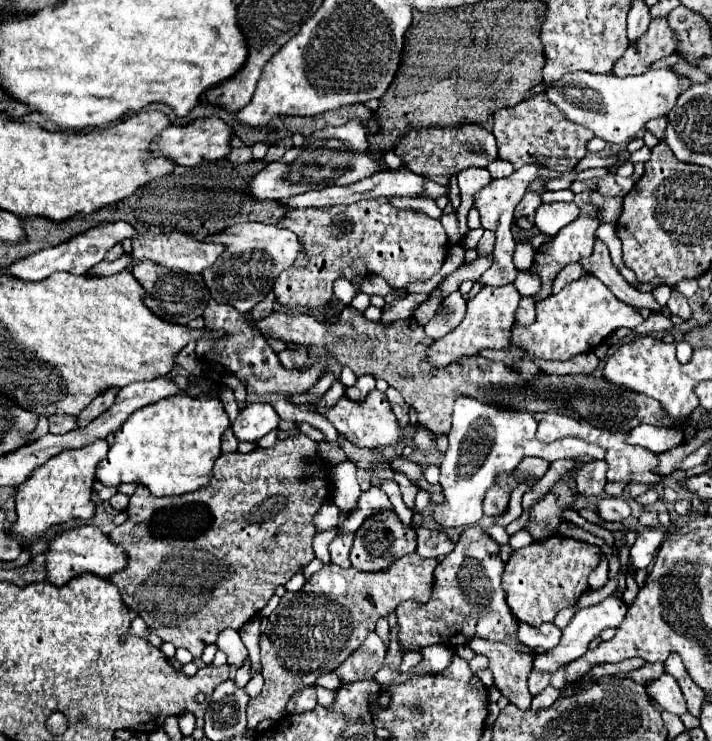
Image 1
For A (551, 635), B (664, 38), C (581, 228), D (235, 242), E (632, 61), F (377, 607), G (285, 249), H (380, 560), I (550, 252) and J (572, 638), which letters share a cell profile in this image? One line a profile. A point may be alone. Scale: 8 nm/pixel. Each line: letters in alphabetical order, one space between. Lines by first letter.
A
B E
C I
D G
F
H
J

